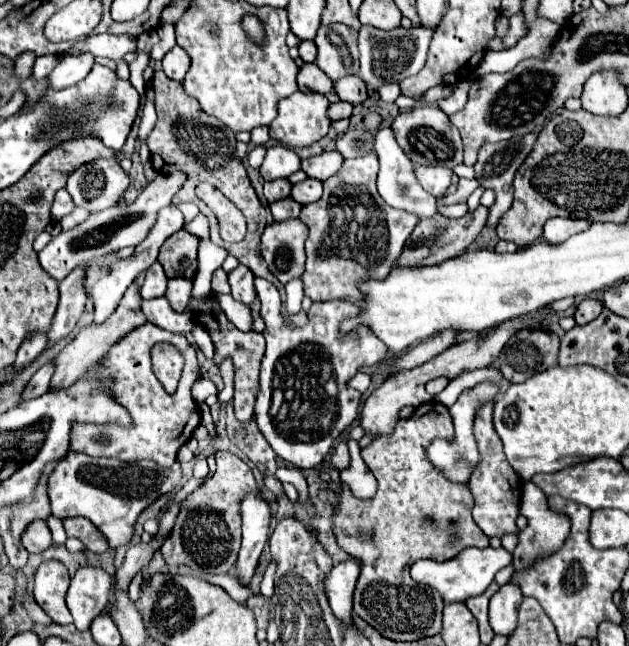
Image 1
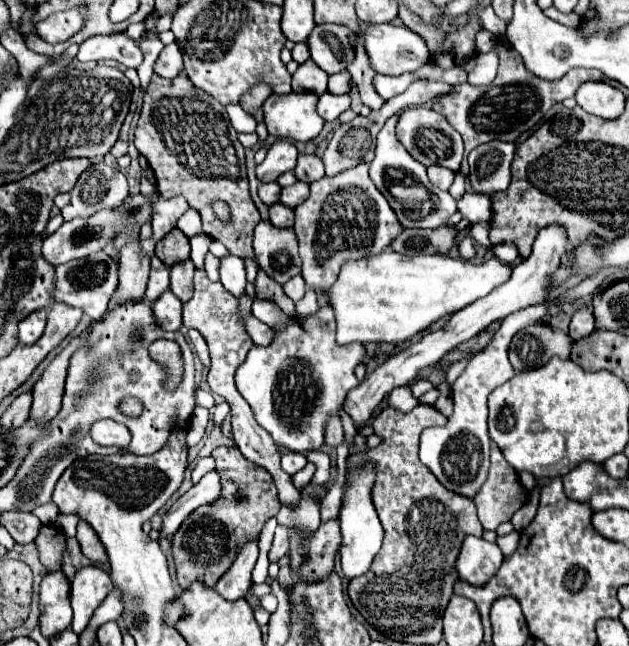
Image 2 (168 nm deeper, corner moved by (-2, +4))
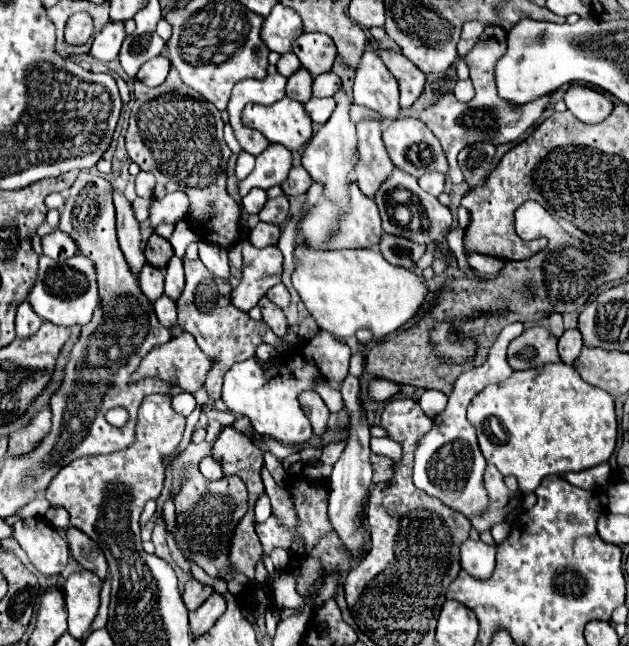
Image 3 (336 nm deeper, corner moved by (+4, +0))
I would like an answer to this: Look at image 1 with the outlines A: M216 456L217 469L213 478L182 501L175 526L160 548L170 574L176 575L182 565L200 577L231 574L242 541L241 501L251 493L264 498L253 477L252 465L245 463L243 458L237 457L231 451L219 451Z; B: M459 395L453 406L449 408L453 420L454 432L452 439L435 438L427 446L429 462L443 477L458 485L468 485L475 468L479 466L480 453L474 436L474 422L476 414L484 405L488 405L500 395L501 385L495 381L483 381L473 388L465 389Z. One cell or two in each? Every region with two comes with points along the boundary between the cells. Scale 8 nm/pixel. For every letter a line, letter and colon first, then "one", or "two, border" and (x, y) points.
A: one
B: one

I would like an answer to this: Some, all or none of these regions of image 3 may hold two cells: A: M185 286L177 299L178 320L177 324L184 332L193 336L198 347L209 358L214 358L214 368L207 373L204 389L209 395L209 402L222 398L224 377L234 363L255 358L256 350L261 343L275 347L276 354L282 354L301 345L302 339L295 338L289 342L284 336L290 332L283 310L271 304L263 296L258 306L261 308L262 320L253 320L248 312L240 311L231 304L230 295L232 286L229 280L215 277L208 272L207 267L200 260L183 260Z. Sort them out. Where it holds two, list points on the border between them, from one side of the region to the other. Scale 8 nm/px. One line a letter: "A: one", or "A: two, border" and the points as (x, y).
A: two, border (262, 319), (272, 330), (282, 339)

